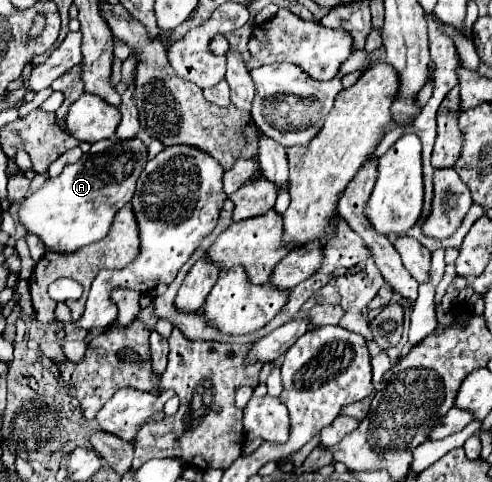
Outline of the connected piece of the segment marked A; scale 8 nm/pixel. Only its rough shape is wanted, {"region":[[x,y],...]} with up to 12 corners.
{"region":[[101,140],[19,208],[45,252],[109,234],[147,146]]}

